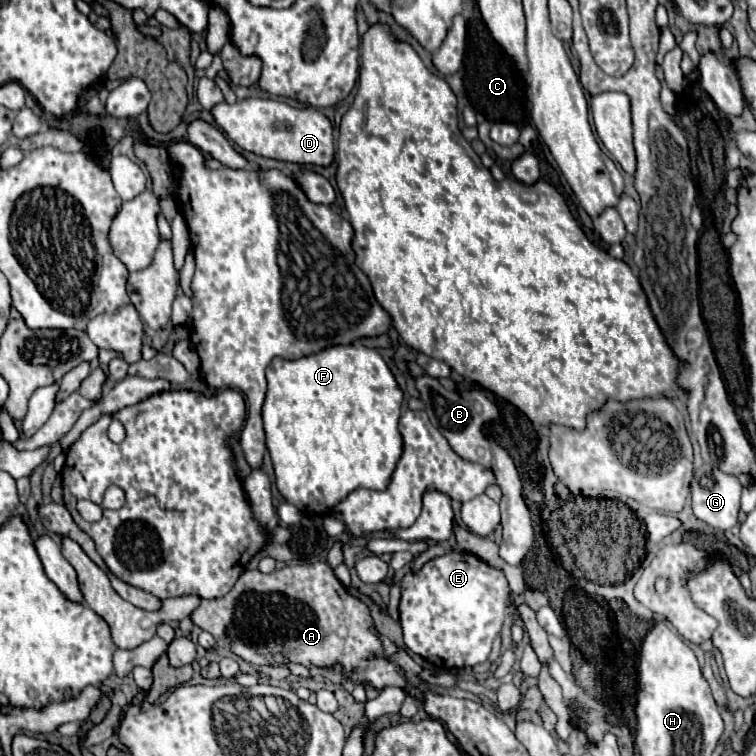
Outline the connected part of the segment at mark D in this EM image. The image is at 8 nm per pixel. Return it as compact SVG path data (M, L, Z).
M250 97L234 105L220 103L212 109L212 115L214 121L228 133L228 137L238 143L244 151L298 165L328 167L334 163L334 127L330 119L318 109L294 109L280 101Z

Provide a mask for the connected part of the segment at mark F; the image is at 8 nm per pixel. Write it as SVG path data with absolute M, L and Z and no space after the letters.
M332 345L300 359L276 357L268 369L268 391L262 407L266 447L272 457L276 485L284 499L300 511L326 513L358 487L386 489L402 455L398 419L402 391L376 349L364 345Z

